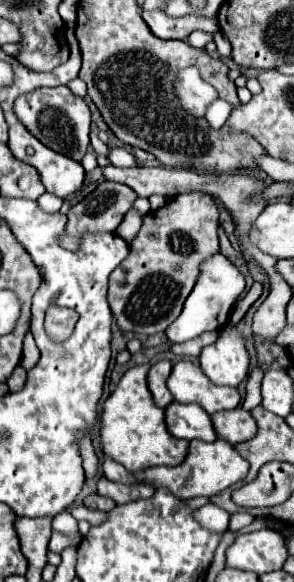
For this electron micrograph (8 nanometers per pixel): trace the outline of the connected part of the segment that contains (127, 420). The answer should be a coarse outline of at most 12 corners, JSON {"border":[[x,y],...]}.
{"border":[[149,363],[129,369],[101,415],[101,449],[127,471],[179,465],[147,387]]}

